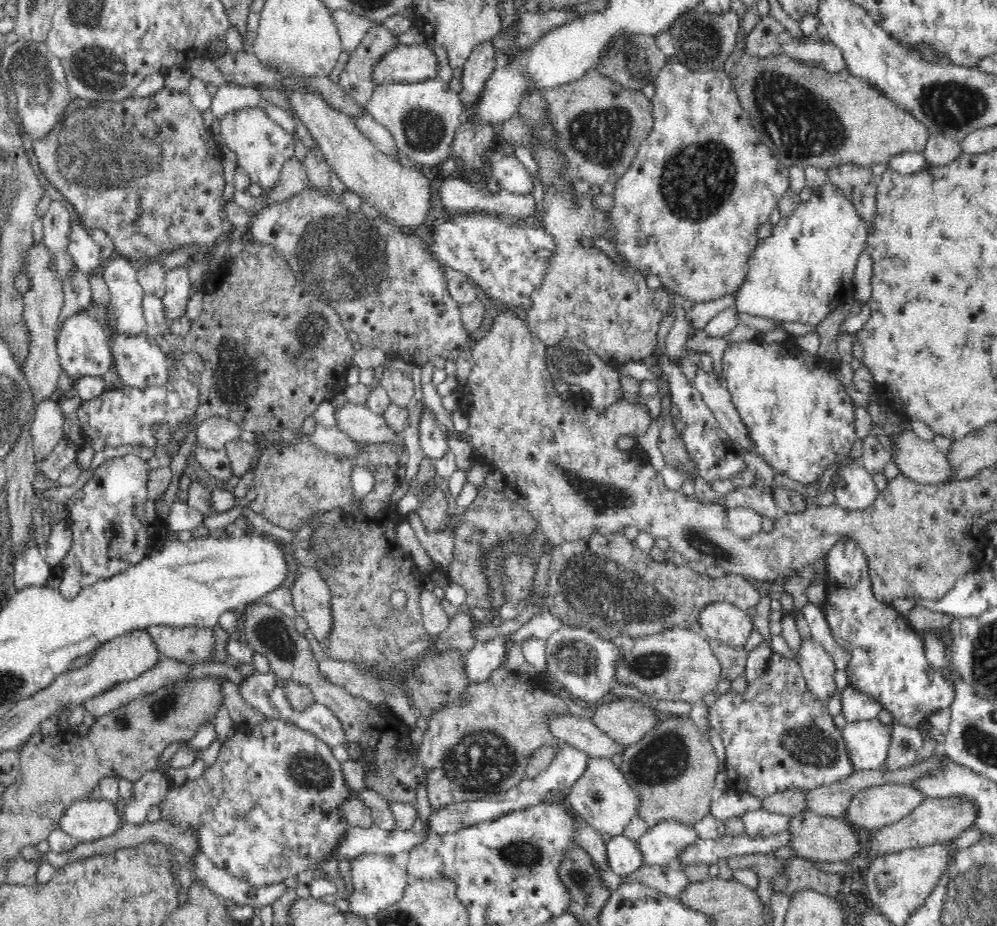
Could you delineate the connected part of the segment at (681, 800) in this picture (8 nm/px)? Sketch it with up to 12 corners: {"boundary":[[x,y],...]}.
{"boundary":[[671,716],[619,769],[647,828],[694,826],[722,769],[709,736]]}

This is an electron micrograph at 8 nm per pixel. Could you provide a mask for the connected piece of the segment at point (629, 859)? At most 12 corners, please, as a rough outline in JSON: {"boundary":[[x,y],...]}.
{"boundary":[[622,834],[607,842],[611,870],[624,878],[645,866],[642,849]]}

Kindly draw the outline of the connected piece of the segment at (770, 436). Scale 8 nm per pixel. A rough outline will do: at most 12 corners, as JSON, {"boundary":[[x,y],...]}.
{"boundary":[[747,341],[724,386],[753,453],[814,486],[851,453],[841,367]]}

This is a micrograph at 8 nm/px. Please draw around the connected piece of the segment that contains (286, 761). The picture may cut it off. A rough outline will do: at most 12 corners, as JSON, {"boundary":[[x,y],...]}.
{"boundary":[[263,715],[160,818],[254,887],[326,864],[357,800],[330,745]]}

